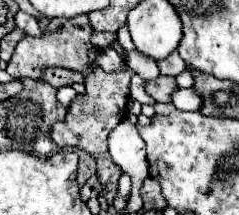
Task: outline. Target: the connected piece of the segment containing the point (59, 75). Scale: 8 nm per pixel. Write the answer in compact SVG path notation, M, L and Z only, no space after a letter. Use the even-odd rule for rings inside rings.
M45 67L42 70L42 75L43 79L56 89L85 81L81 73L60 67Z

